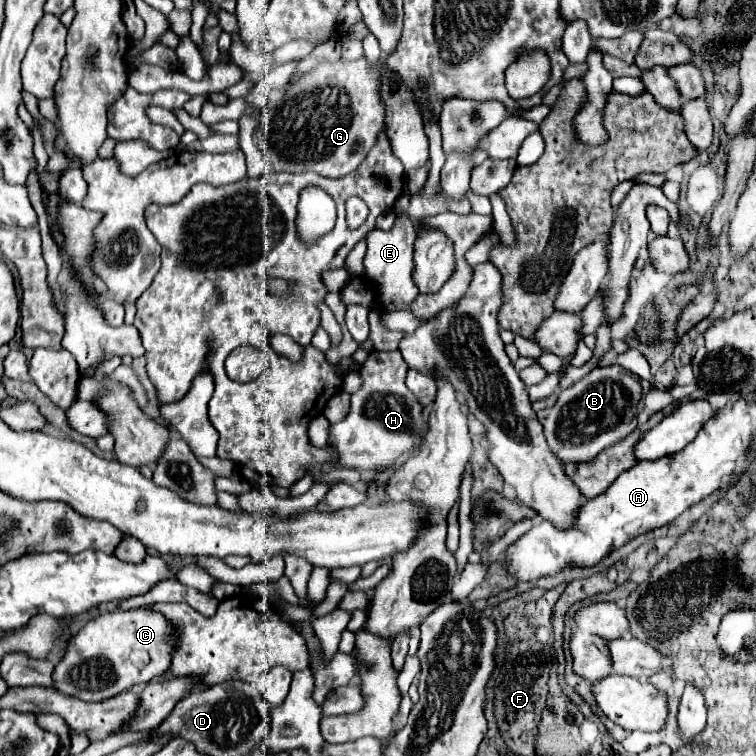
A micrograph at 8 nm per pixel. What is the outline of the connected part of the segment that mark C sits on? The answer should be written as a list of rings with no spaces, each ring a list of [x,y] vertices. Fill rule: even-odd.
[[[146,608],[140,610],[116,610],[102,614],[82,626],[68,642],[64,656],[54,666],[54,688],[68,696],[78,696],[86,702],[100,702],[112,698],[132,686],[146,684],[156,676],[162,676],[170,666],[170,652],[174,638],[166,618],[160,612]]]

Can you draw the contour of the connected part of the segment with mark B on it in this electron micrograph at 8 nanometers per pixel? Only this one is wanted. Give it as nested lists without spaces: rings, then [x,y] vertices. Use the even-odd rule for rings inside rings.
[[[606,366],[606,368],[592,368],[584,378],[570,384],[568,388],[558,392],[558,400],[552,408],[546,408],[544,412],[538,412],[538,420],[544,426],[546,442],[560,458],[560,462],[590,462],[606,450],[608,446],[620,442],[638,426],[638,402],[642,398],[642,386],[640,380],[632,376],[622,376],[620,380],[614,380],[614,372],[628,372],[622,366]],[[632,408],[632,416],[626,414],[626,410]]]

